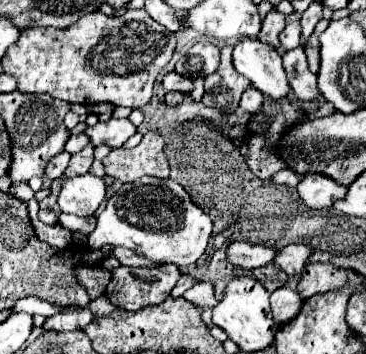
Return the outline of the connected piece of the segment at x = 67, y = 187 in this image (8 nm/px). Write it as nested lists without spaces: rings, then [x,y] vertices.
[[[85,173],[67,179],[59,195],[59,207],[63,213],[95,215],[103,199],[105,199],[105,181],[91,173]]]

